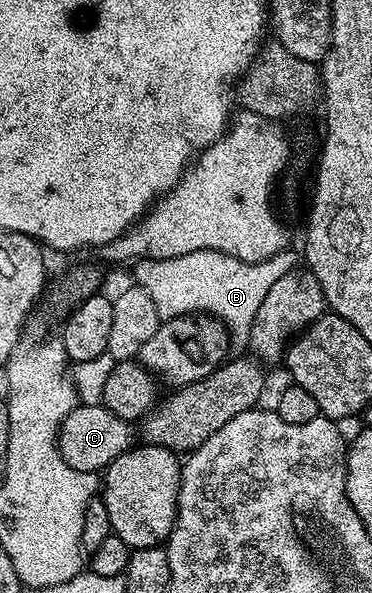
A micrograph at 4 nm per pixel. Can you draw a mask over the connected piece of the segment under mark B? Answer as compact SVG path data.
M215 250L188 252L188 256L176 256L168 260L144 258L133 267L133 281L145 286L148 296L152 296L159 319L183 316L217 318L225 324L233 349L242 352L250 345L250 329L254 327L260 304L264 304L264 296L268 296L272 284L276 284L280 276L291 273L299 265L299 255L297 258L292 250L281 250L266 262L245 262Z

